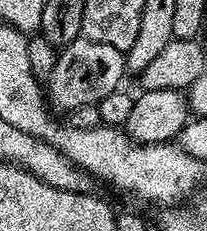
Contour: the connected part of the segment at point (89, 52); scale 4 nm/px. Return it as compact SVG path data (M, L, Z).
M82 37L58 50L55 67L51 70L47 82L47 99L62 113L79 109L79 105L98 104L103 101L103 97L107 97L107 93L122 86L121 78L126 78L126 75L125 52L114 49L111 45L99 45L99 41Z

